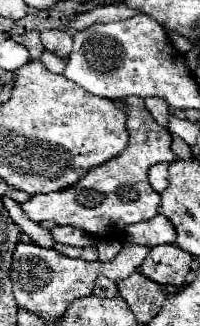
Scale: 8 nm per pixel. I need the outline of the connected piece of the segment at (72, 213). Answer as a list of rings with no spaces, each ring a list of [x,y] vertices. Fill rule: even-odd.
[[[121,98],[117,102],[121,102],[127,112],[127,124],[125,124],[129,132],[127,148],[119,156],[103,162],[97,168],[91,168],[77,184],[59,192],[35,194],[31,200],[21,204],[23,212],[31,220],[35,222],[53,220],[61,226],[63,224],[77,226],[97,238],[119,240],[123,238],[125,226],[149,220],[157,214],[161,198],[147,182],[147,170],[157,162],[173,162],[177,158],[169,148],[171,134],[149,116],[141,98]]]

